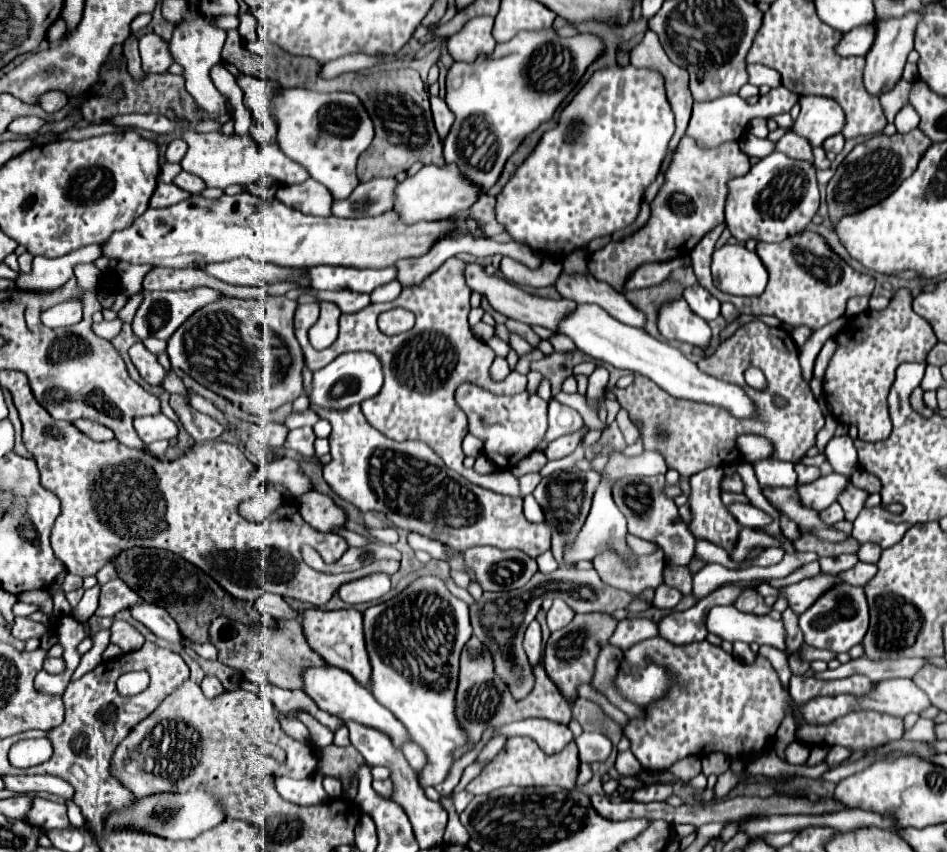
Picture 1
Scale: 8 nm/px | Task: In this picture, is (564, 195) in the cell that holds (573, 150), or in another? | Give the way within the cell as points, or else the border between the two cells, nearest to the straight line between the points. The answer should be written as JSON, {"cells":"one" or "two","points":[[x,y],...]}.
{"cells":"one","points":[[573,186]]}

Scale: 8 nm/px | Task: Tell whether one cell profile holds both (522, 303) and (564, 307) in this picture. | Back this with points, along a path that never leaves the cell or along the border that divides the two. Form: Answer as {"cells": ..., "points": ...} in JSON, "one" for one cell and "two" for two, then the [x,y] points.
{"cells":"one","points":[[543,306]]}

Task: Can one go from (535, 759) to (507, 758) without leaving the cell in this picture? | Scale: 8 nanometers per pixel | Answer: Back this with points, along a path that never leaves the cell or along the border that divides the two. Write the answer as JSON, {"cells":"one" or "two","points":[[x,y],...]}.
{"cells":"one","points":[[522,765]]}

